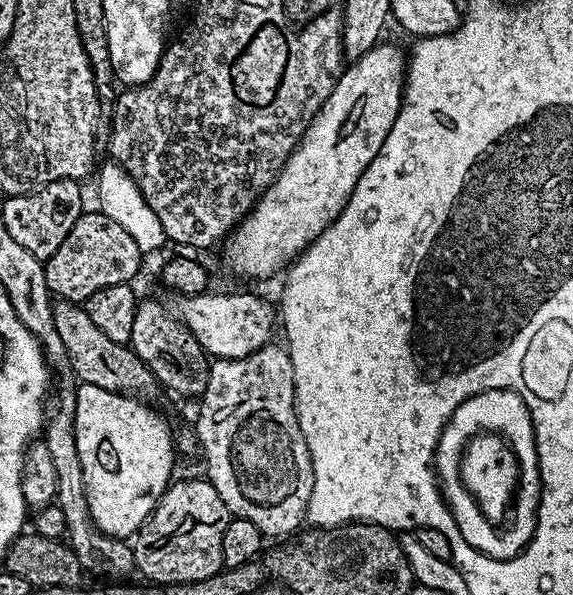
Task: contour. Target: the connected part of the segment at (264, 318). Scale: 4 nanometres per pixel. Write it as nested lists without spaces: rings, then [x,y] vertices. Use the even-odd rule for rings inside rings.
[[[202,294],[183,297],[180,321],[206,349],[211,359],[243,358],[271,345],[276,330],[276,306],[258,294]]]

